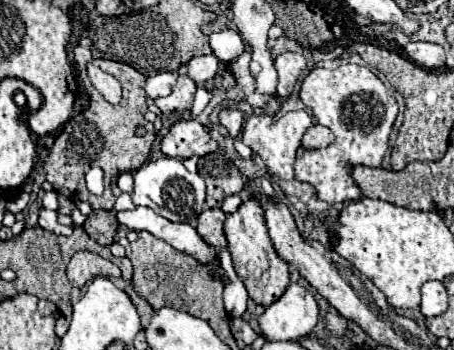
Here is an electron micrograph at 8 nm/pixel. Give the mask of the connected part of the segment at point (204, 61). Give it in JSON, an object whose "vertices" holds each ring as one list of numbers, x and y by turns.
{"vertices":[[213,53,209,55,199,55,199,57,191,57,187,61,187,75,195,81,195,83,205,83,209,79,215,77,215,69,217,69,217,57]]}

